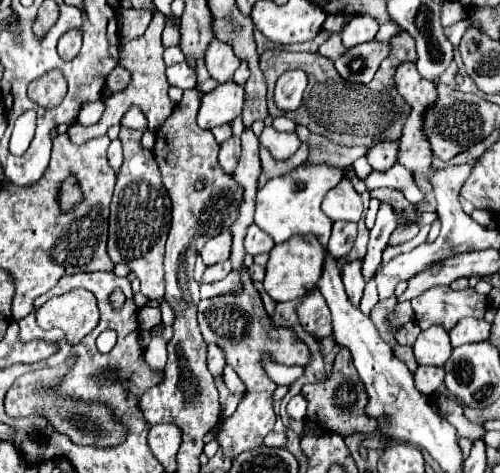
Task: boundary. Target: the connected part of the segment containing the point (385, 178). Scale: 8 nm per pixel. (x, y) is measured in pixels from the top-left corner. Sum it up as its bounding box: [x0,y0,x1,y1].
[365,163,423,203]

